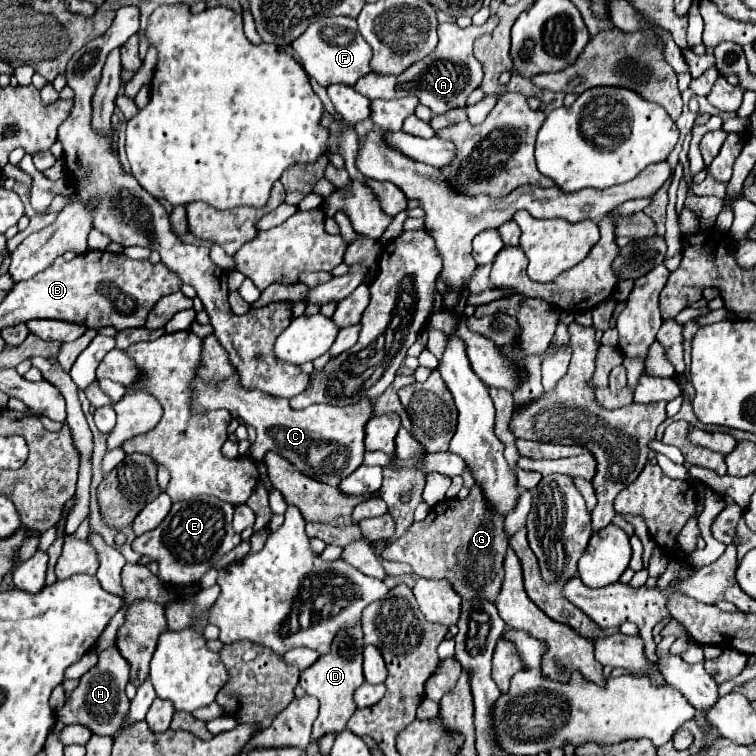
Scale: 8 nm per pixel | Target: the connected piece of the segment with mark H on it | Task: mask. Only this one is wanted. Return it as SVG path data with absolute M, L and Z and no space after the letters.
M111 646L111 648L103 650L103 652L99 652L97 666L93 666L79 680L79 686L73 690L71 698L57 712L57 718L63 724L83 724L93 734L113 736L121 726L123 716L129 712L129 698L125 696L127 682L129 682L129 662L121 656L119 648Z

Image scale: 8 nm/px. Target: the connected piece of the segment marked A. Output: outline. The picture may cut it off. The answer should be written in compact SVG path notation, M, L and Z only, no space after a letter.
M491 16L483 26L469 26L469 28L459 28L457 24L443 22L439 24L439 30L437 30L439 32L437 50L429 54L429 58L415 62L413 66L409 66L409 70L405 70L399 76L381 78L375 74L367 74L353 88L369 100L379 100L379 98L391 100L391 98L403 98L403 96L413 94L421 100L421 104L429 106L433 114L443 114L445 110L451 110L453 106L465 108L465 98L475 88L479 88L483 80L483 66L473 56L473 42L483 34L491 34L497 24L499 24L497 16Z

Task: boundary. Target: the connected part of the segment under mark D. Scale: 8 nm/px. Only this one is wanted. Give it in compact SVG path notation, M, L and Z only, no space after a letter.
M357 622L351 628L339 630L339 634L331 642L331 650L321 656L313 666L301 672L299 686L309 694L315 696L321 702L319 716L313 724L313 736L321 738L327 732L341 732L351 718L351 714L357 710L353 702L353 692L365 682L363 678L363 630L361 622Z

